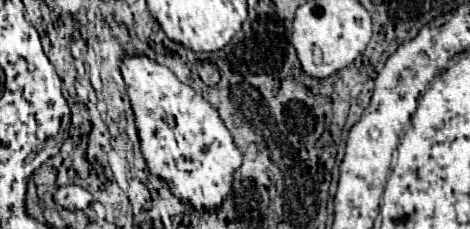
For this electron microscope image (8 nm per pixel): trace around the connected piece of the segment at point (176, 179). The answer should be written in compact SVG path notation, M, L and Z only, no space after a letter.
M124 55L120 71L150 173L170 183L172 195L190 209L216 211L232 193L234 171L242 165L242 153L230 131L226 131L218 111L168 67L146 55Z

